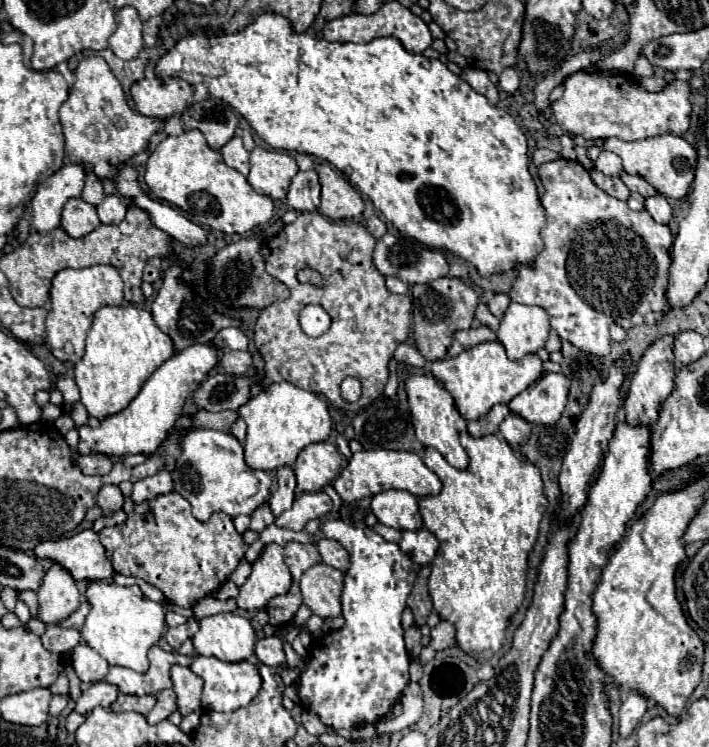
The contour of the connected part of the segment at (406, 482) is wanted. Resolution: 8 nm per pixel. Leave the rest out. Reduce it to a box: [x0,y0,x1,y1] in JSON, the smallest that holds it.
[334,450,442,502]

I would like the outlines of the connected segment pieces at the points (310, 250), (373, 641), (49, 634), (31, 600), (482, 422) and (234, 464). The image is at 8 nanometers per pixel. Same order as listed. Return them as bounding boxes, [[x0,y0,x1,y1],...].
[[250,212,412,412],[298,520,420,730],[42,624,80,654],[18,590,38,616],[468,404,510,438],[172,428,272,522]]

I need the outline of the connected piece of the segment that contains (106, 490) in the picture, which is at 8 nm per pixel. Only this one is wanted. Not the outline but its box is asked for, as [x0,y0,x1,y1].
[98,484,124,516]

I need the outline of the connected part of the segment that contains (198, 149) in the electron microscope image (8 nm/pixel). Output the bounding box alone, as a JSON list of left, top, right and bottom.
[144,130,274,234]

